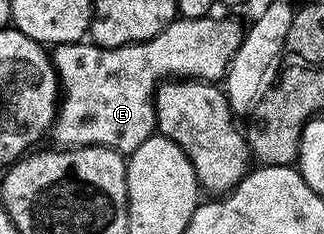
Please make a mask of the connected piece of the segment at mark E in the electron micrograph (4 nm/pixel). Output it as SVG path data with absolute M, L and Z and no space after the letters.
M176 19L157 37L143 43L127 43L124 47L97 47L90 41L82 43L57 43L50 48L49 56L59 76L59 110L51 124L50 138L55 138L60 148L108 147L114 151L130 153L151 135L156 134L155 88L161 81L177 79L202 79L205 83L222 80L233 53L243 40L244 24L235 19Z

